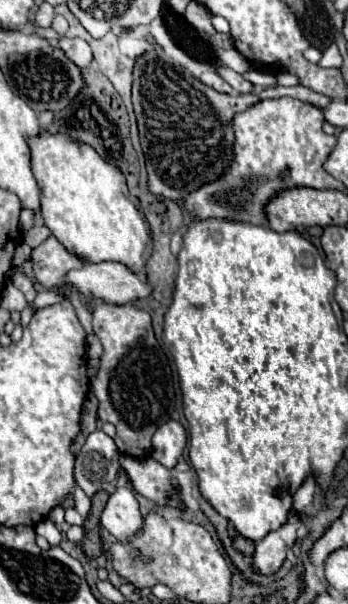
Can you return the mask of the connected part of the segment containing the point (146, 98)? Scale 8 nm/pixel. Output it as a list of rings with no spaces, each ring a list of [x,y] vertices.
[[[153,44],[153,48],[145,54],[141,54],[135,60],[133,68],[133,108],[139,124],[141,148],[147,160],[151,192],[161,194],[169,200],[183,202],[183,198],[189,196],[189,192],[201,188],[201,184],[209,184],[223,176],[223,172],[229,168],[229,162],[233,162],[233,116],[235,112],[243,112],[257,102],[259,98],[253,94],[229,96],[205,86],[189,70],[173,62],[157,44]]]

